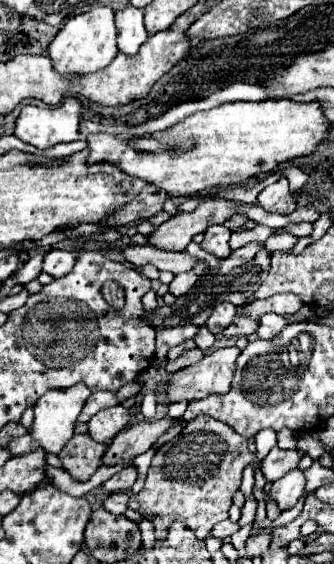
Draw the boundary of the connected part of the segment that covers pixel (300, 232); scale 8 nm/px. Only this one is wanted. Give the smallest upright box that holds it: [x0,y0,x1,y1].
[273,223,313,237]

